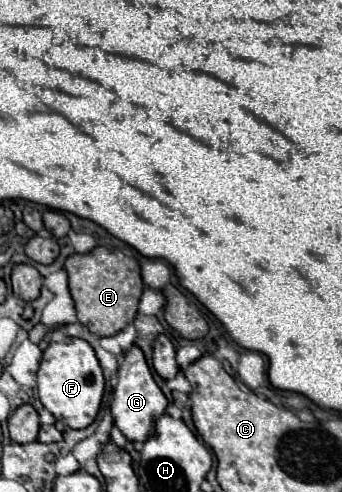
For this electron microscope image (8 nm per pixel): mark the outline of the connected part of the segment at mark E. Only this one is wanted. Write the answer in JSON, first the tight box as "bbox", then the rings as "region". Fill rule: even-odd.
{"bbox":[65,247,143,337],"region":[[[95,247],[89,253],[73,253],[65,261],[69,289],[75,301],[77,319],[95,335],[109,337],[119,333],[137,315],[139,297],[143,293],[141,267],[137,259],[125,257],[119,249]]]}

